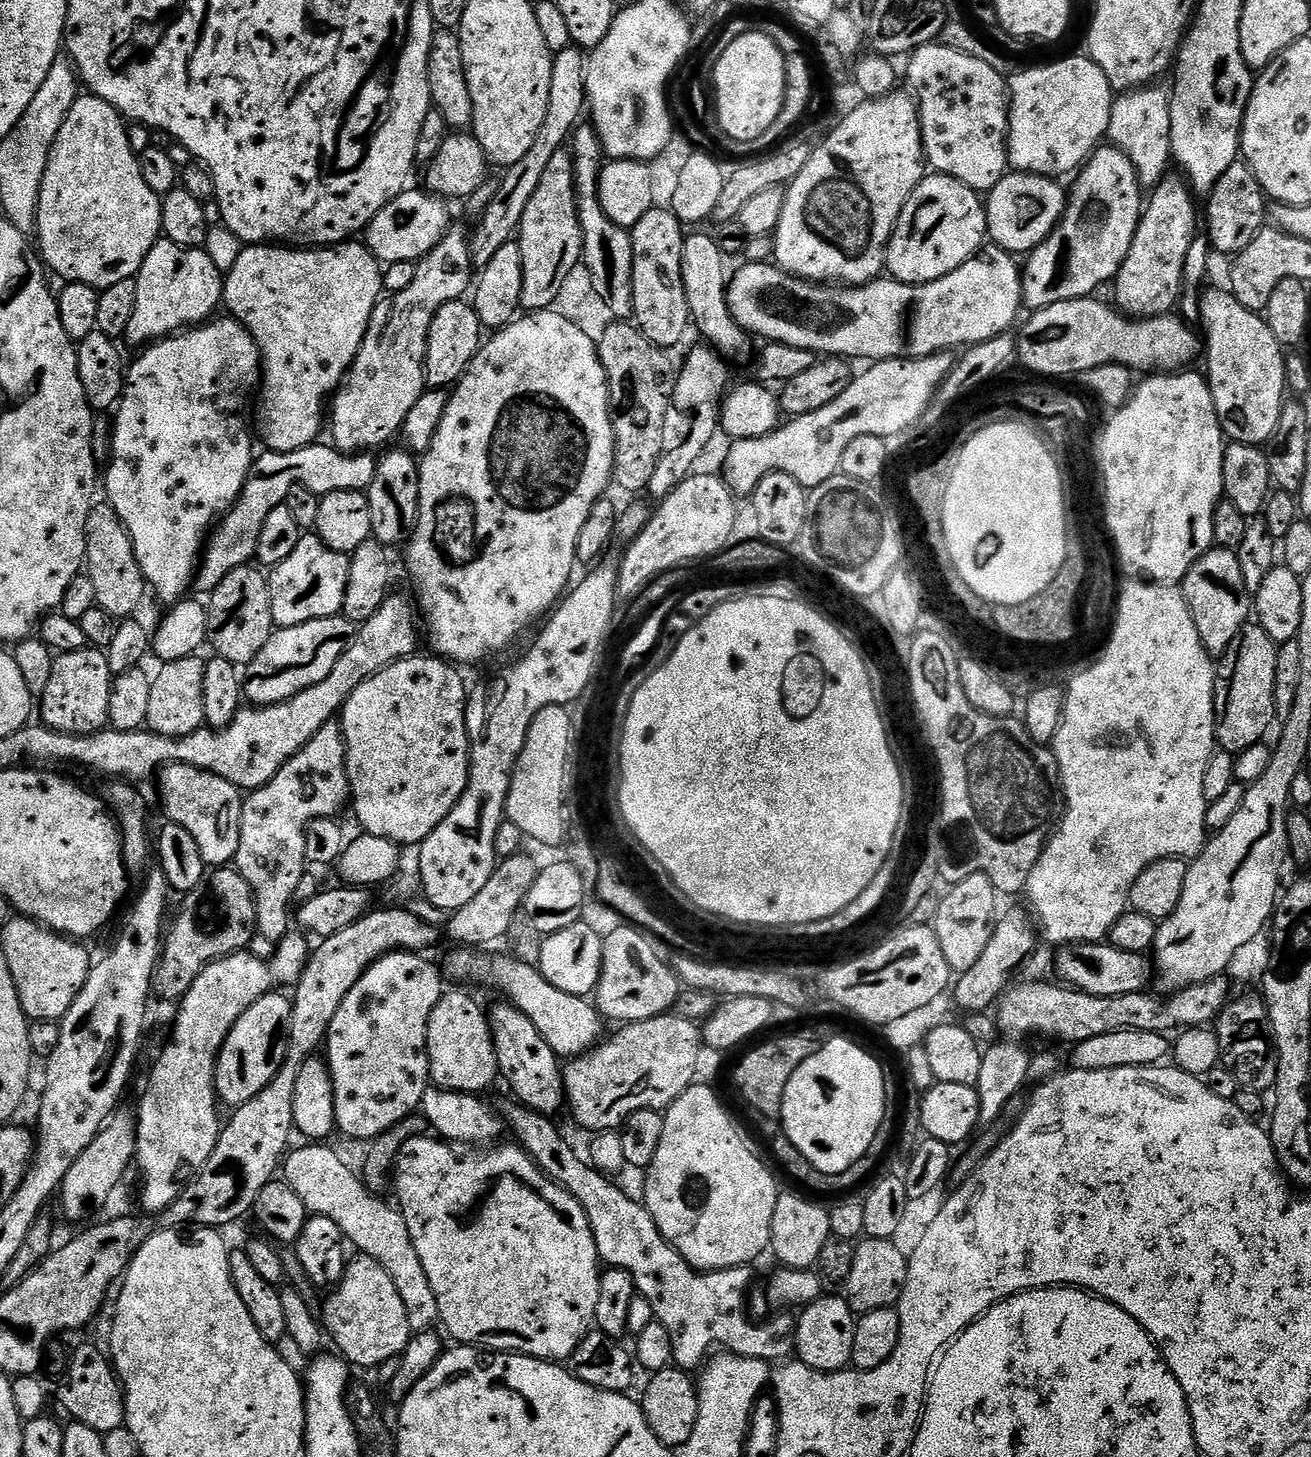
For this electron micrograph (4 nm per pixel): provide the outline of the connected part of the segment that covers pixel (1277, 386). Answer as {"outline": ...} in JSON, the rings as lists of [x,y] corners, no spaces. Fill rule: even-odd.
{"outline":[[[1210,288],[1200,293],[1199,323],[1204,324],[1202,340],[1206,345],[1206,356],[1208,352],[1206,379],[1214,398],[1214,410],[1218,410],[1220,425],[1229,441],[1238,444],[1267,445],[1276,433],[1278,418],[1286,403],[1285,349],[1278,342],[1278,338],[1274,338],[1267,319],[1261,313],[1246,310],[1246,306],[1242,306],[1242,302],[1238,302],[1238,298],[1234,298],[1231,291],[1224,289],[1223,292],[1220,288]]]}

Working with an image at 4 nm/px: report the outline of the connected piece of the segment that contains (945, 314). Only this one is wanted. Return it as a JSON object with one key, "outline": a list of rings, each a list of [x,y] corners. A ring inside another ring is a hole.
{"outline":[[[995,246],[987,249],[988,260],[980,260],[981,258],[973,258],[966,261],[962,266],[958,266],[958,270],[954,270],[950,274],[946,274],[942,278],[938,278],[929,284],[899,284],[897,280],[891,278],[877,278],[871,280],[868,284],[858,284],[855,286],[825,286],[820,282],[810,280],[801,280],[795,276],[789,276],[783,268],[775,263],[766,264],[749,264],[745,263],[744,268],[740,268],[727,281],[727,299],[730,314],[735,318],[737,323],[753,337],[761,336],[761,341],[771,342],[773,344],[785,344],[786,346],[794,346],[801,348],[807,352],[815,352],[823,354],[828,358],[851,358],[856,360],[868,360],[864,362],[875,362],[878,360],[899,360],[901,358],[915,358],[918,356],[932,356],[935,352],[945,350],[963,349],[965,346],[981,344],[995,336],[1001,336],[1002,333],[1009,331],[1016,320],[1016,315],[1022,309],[1022,301],[1024,298],[1024,286],[1022,283],[1022,268],[1018,263],[1015,264],[1013,257],[1005,252],[1003,248]]]}

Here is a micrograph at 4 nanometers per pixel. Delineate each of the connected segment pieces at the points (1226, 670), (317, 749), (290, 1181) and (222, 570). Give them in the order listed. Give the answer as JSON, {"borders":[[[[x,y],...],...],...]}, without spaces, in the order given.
{"borders":[[[[1249,622],[1234,634],[1234,642],[1219,657],[1216,664],[1216,743],[1225,752],[1239,754],[1248,747],[1261,743],[1265,739],[1272,720],[1277,719],[1274,702],[1274,670],[1278,666],[1276,649],[1278,645],[1266,634],[1258,622]]],[[[333,722],[322,726],[294,758],[270,778],[261,788],[249,791],[244,800],[242,810],[242,826],[238,838],[238,850],[234,867],[236,871],[246,878],[250,890],[254,894],[256,903],[256,931],[259,939],[278,942],[290,931],[290,909],[293,907],[296,898],[296,887],[298,882],[306,874],[306,830],[310,822],[315,820],[327,820],[339,817],[343,808],[347,809],[350,804],[350,793],[348,791],[348,775],[346,774],[346,750],[344,749],[344,732],[339,723]]],[[[312,1142],[304,1145],[287,1153],[282,1164],[284,1182],[302,1199],[309,1215],[330,1218],[337,1223],[351,1247],[353,1244],[361,1255],[374,1258],[390,1274],[402,1297],[406,1318],[414,1334],[433,1329],[440,1317],[438,1300],[430,1289],[429,1279],[414,1249],[404,1216],[397,1207],[391,1207],[380,1200],[381,1197],[369,1192],[363,1179],[357,1173],[355,1175],[328,1144]]],[[[328,442],[307,444],[305,448],[299,448],[293,452],[270,452],[264,450],[261,453],[261,456],[259,453],[253,459],[252,469],[248,471],[248,477],[244,483],[244,489],[240,492],[240,497],[236,499],[232,509],[220,517],[202,549],[202,559],[194,584],[197,589],[200,587],[204,594],[211,594],[218,586],[218,582],[222,582],[222,578],[226,578],[226,574],[230,574],[230,570],[238,570],[251,565],[256,560],[258,537],[262,534],[263,523],[266,522],[270,510],[274,510],[284,503],[286,494],[290,494],[290,490],[294,490],[294,486],[299,484],[306,486],[319,497],[328,496],[331,492],[364,492],[374,478],[377,462],[375,455],[345,454]]]]}

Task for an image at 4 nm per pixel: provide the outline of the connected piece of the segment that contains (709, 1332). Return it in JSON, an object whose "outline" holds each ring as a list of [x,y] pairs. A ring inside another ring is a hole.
{"outline":[[[512,1102],[506,1115],[506,1124],[517,1136],[528,1157],[544,1171],[545,1176],[554,1184],[561,1184],[565,1190],[582,1206],[586,1218],[590,1222],[590,1230],[594,1234],[594,1246],[598,1250],[601,1261],[609,1268],[621,1268],[631,1274],[636,1283],[639,1296],[650,1302],[650,1310],[658,1323],[666,1326],[670,1334],[670,1342],[674,1342],[675,1367],[685,1370],[699,1369],[709,1359],[712,1347],[717,1344],[717,1349],[727,1350],[733,1356],[745,1356],[755,1360],[767,1360],[769,1362],[784,1362],[796,1351],[796,1321],[792,1314],[776,1314],[769,1324],[751,1324],[748,1321],[748,1308],[744,1305],[744,1299],[748,1296],[748,1283],[752,1280],[752,1268],[727,1268],[717,1272],[698,1272],[692,1268],[662,1238],[654,1218],[648,1213],[647,1208],[639,1199],[627,1196],[615,1183],[615,1179],[609,1178],[596,1168],[583,1155],[580,1156],[572,1149],[572,1144],[560,1133],[557,1121],[550,1116],[543,1116],[541,1112],[535,1112],[525,1108],[519,1102]]]}

